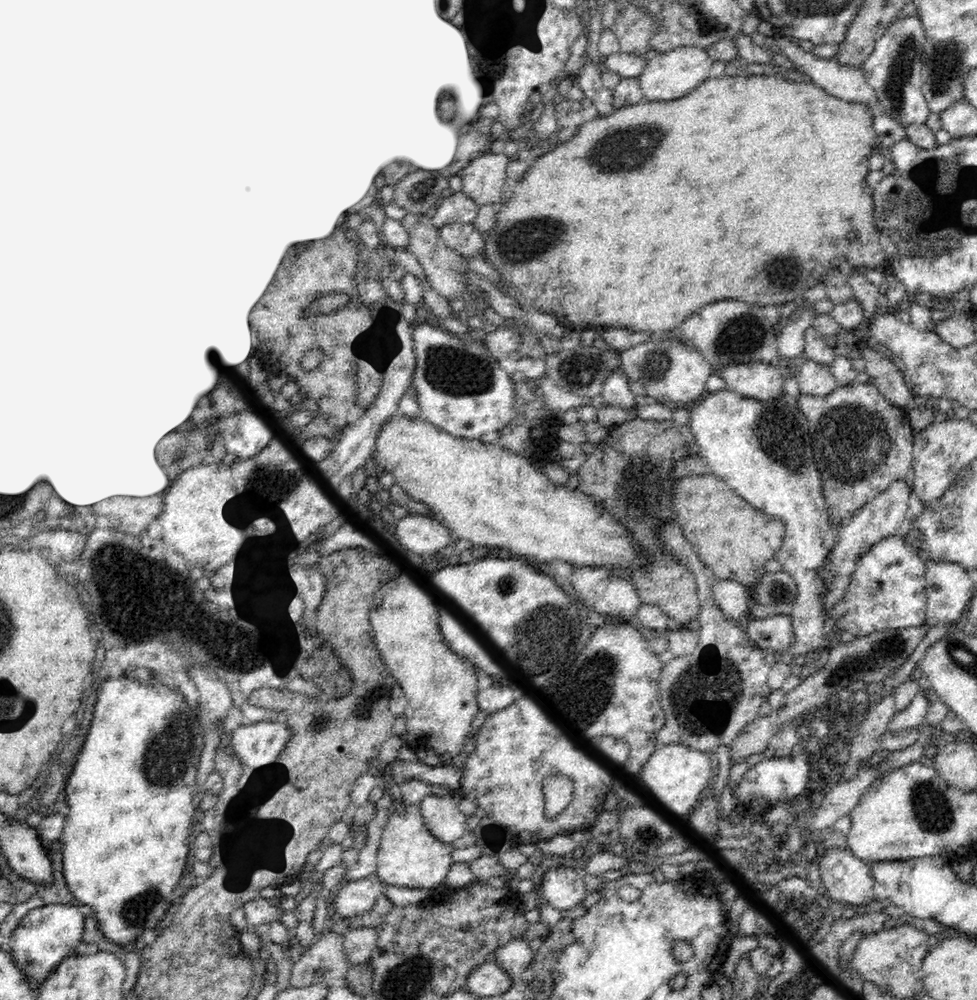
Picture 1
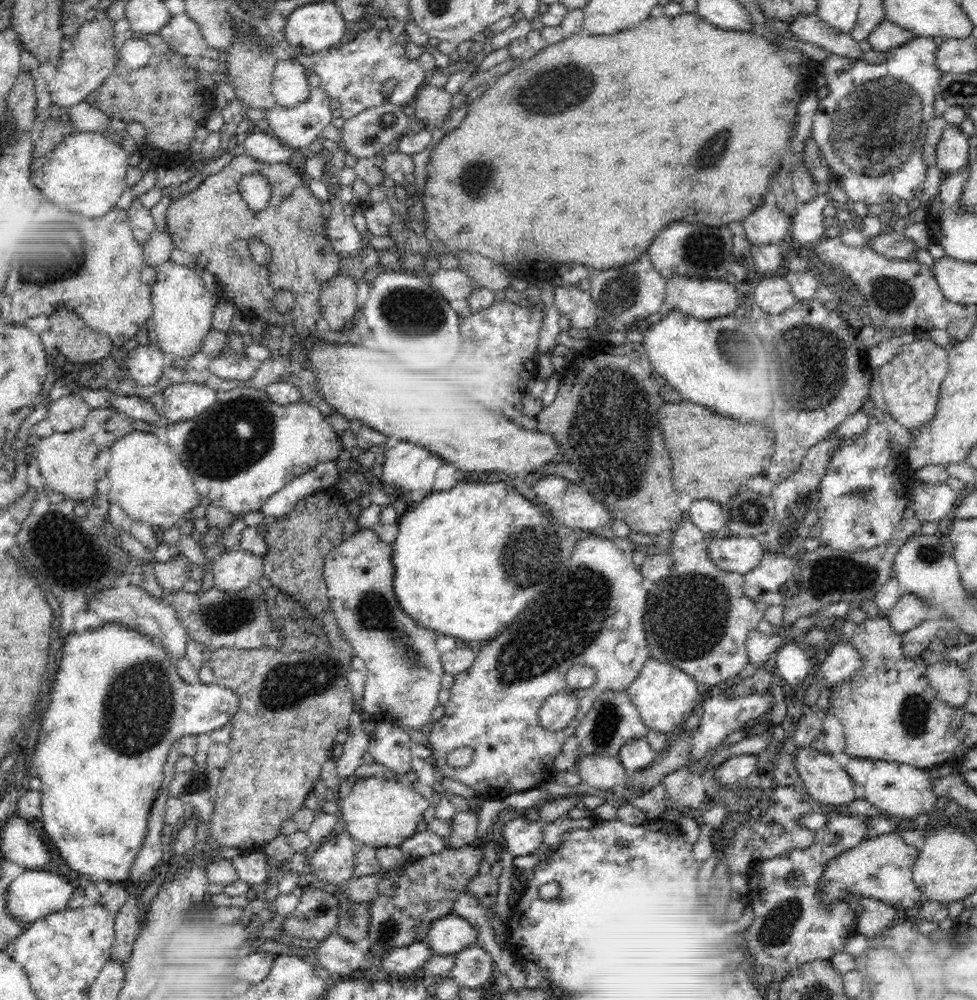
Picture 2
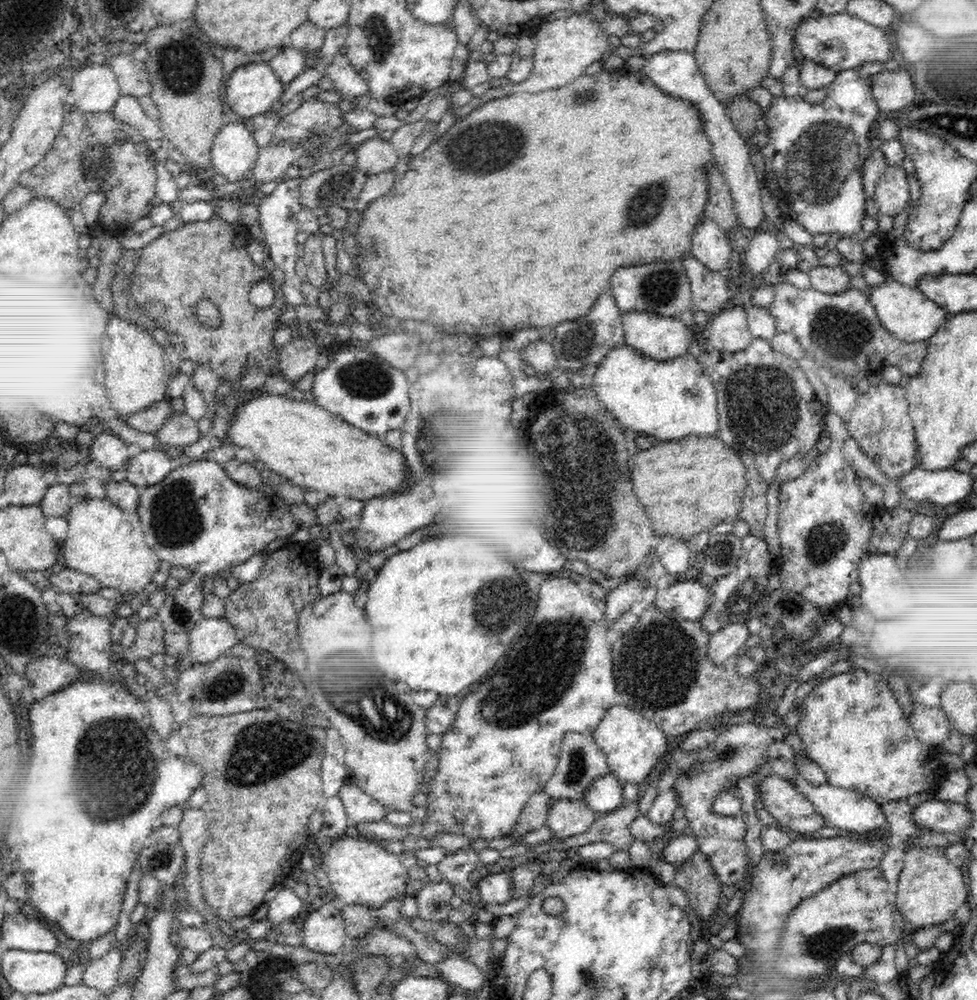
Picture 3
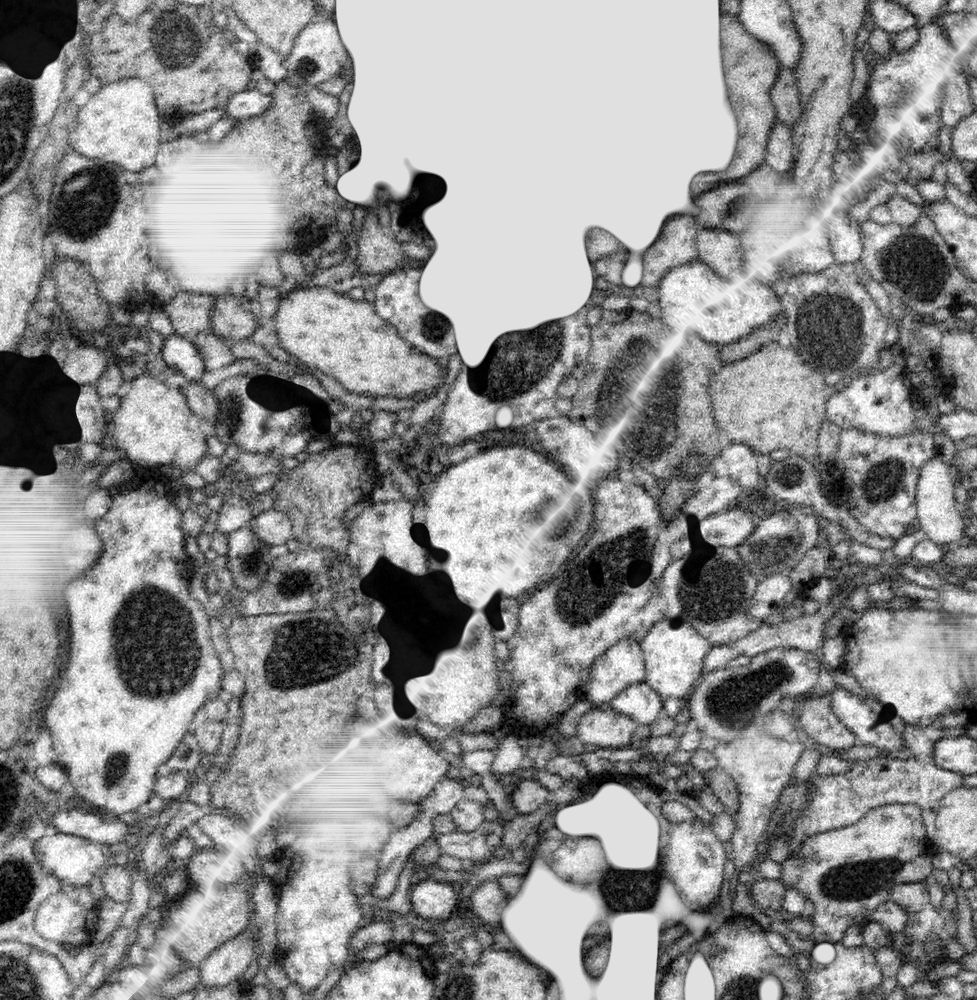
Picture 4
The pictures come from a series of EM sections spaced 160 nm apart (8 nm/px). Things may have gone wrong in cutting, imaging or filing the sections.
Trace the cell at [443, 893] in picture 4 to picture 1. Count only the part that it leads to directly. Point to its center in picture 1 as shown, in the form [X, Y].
[485, 980]

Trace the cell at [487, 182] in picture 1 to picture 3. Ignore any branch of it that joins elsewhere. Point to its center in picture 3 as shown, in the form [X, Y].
[377, 155]

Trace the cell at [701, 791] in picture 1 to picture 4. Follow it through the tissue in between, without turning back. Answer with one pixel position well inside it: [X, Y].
[673, 652]

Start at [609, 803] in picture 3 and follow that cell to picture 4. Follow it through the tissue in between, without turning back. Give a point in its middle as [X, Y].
[644, 705]

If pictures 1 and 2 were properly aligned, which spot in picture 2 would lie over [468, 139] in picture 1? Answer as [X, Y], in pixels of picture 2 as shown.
[415, 83]

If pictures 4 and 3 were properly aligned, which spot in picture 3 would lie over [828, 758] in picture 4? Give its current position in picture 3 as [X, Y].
[784, 827]

